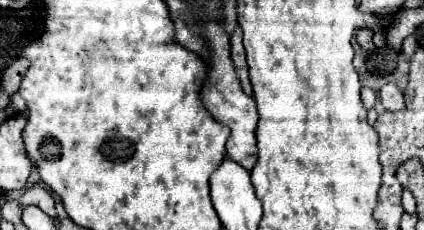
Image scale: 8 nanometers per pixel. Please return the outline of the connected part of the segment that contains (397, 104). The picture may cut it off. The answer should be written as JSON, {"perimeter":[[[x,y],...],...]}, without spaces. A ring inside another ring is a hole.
{"perimeter":[[[388,83],[380,89],[380,101],[386,111],[402,111],[404,109],[404,95],[394,83]]]}

